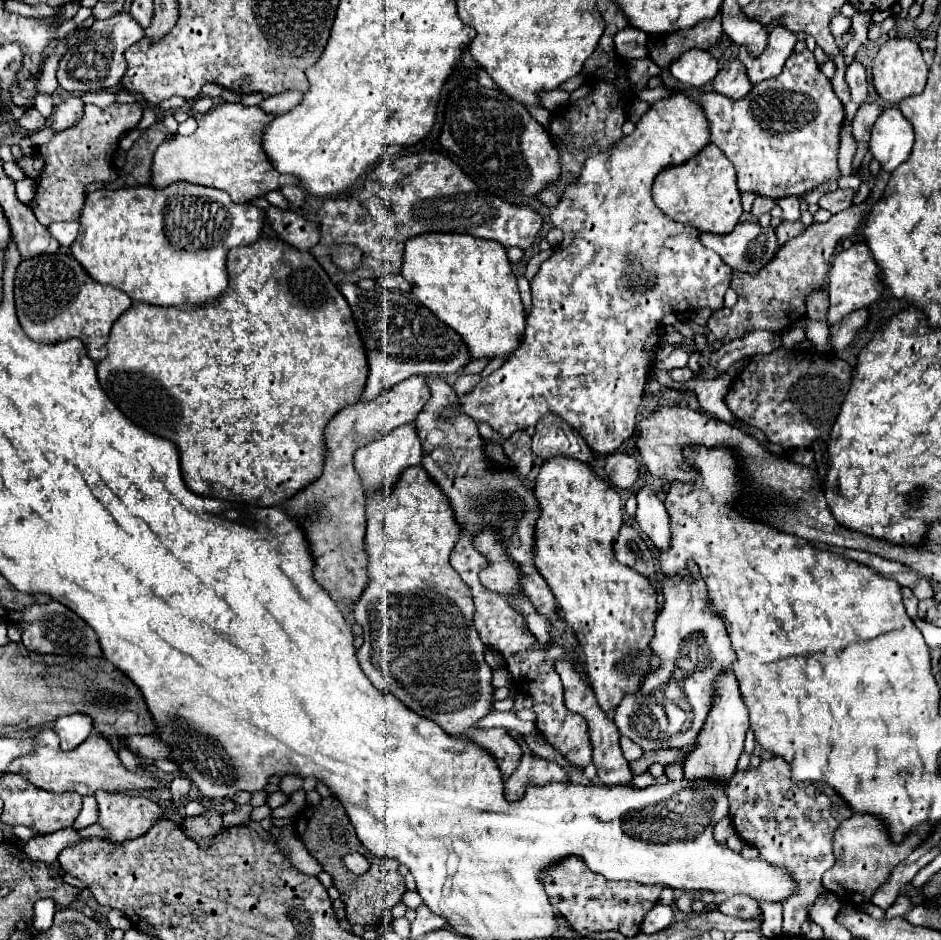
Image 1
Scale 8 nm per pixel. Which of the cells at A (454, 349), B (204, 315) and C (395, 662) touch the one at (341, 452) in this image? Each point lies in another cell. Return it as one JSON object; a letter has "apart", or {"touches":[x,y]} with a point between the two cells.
{"A":{"touches":[393,385]},"B":{"touches":[325,451]},"C":{"touches":[365,549]}}

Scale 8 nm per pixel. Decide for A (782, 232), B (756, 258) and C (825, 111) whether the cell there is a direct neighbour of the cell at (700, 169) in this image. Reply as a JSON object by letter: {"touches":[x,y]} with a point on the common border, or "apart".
{"A":"apart","B":{"touches":[720,233]},"C":{"touches":[731,162]}}

